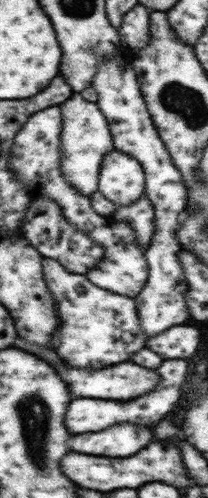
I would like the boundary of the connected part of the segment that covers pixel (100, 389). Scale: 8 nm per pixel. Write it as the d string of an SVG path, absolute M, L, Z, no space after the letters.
M122 362L114 364L110 368L100 368L100 370L84 370L84 368L72 368L72 366L58 366L58 376L66 382L70 394L74 398L102 398L102 400L130 400L140 394L150 392L158 382L158 374L142 368L134 362Z

